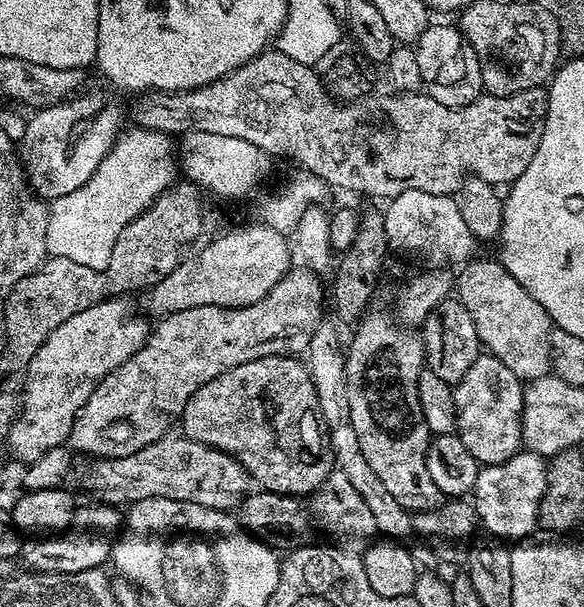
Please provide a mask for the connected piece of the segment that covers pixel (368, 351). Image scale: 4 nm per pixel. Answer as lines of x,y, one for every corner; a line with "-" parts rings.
372,311
364,316
363,322
356,328
358,331
354,333
353,340
347,343
345,369
351,425
355,425
355,438
359,440
359,449
363,449
367,465
371,465
379,481
387,485
388,491
395,496
395,501
399,501
399,505
406,507
410,513
430,511
441,506
443,496
439,485
431,481
431,473
427,470
427,449
431,434
420,395
420,375
427,367
425,344
420,334
404,325
398,325
392,318
389,320
381,311

